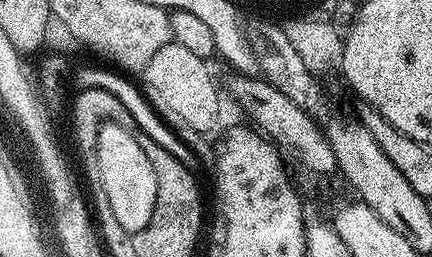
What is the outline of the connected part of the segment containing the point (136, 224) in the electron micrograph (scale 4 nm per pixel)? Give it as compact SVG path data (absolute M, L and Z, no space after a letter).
M107 122L98 130L98 182L102 185L102 194L106 197L106 202L110 205L110 214L114 217L114 222L122 230L127 230L127 235L132 236L152 220L152 208L156 208L156 172L152 172L152 163L148 156L144 156L144 148L136 144L132 132L128 132L124 126L118 126L115 122Z

